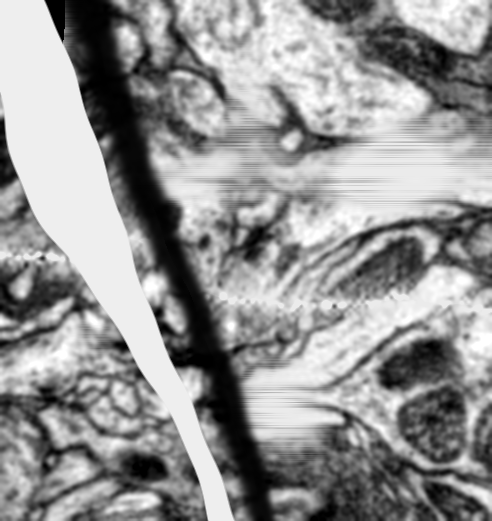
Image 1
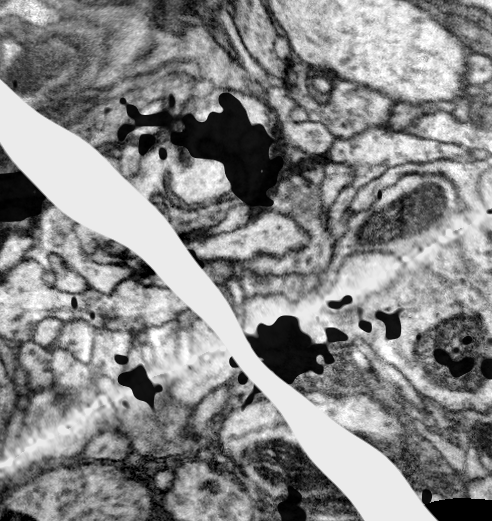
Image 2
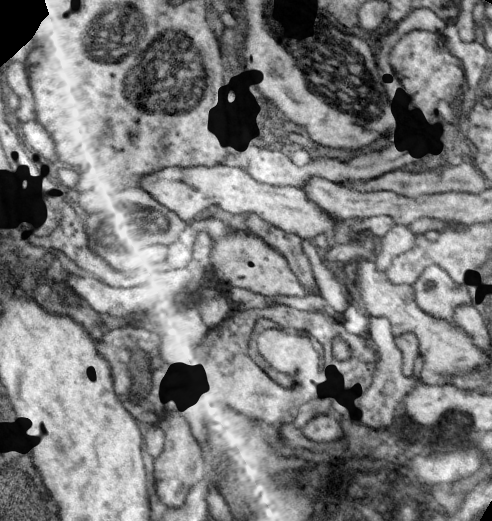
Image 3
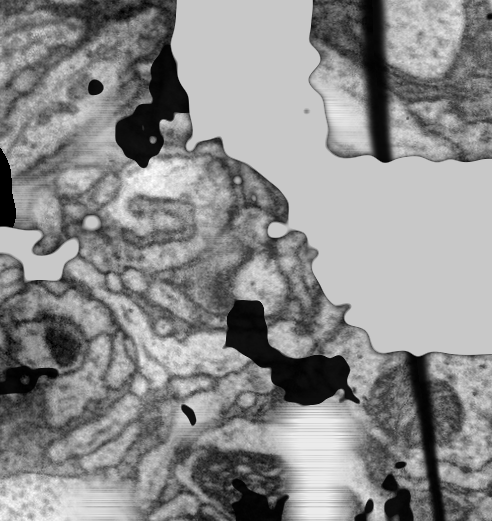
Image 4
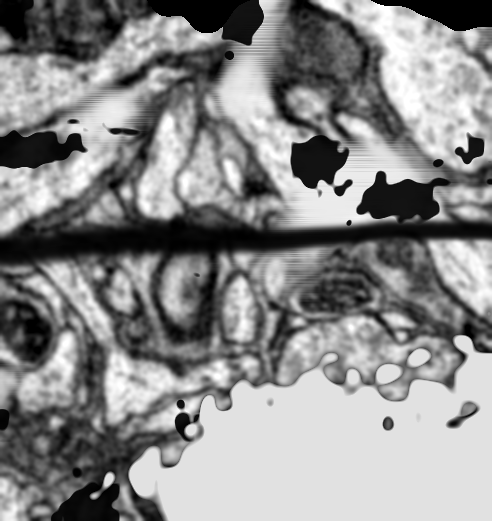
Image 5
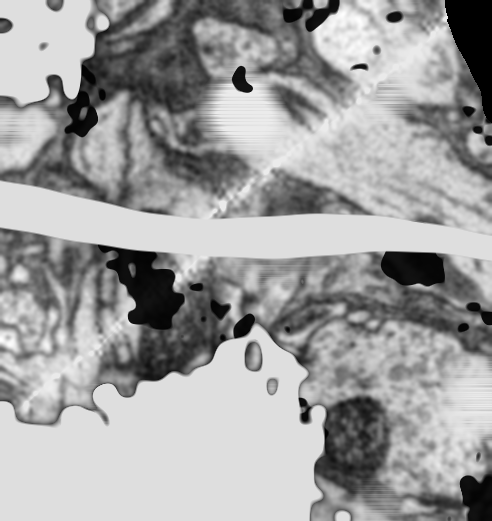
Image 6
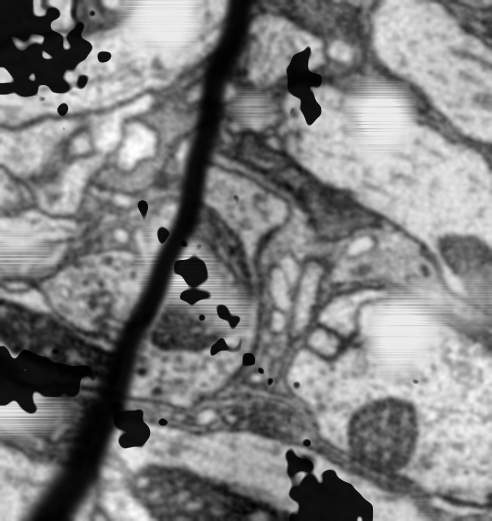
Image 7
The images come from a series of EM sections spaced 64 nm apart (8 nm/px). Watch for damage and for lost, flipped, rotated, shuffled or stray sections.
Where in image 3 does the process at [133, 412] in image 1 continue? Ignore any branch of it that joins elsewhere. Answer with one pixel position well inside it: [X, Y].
[438, 295]

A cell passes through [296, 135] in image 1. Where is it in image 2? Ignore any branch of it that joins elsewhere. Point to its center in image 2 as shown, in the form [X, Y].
[323, 83]

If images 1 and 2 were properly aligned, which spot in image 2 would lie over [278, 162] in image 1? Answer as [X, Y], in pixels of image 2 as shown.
[313, 96]

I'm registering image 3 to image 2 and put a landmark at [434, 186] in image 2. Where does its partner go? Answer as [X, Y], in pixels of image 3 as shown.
[96, 249]

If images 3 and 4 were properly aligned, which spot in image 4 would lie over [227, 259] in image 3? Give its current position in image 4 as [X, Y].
[258, 274]

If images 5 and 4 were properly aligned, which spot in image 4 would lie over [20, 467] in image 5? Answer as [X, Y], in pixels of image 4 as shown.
[63, 464]

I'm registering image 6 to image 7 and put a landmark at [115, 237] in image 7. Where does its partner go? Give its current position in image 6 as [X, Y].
[17, 277]

